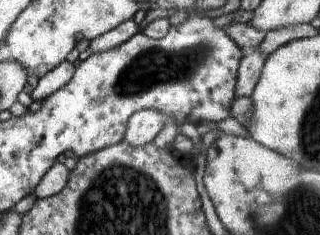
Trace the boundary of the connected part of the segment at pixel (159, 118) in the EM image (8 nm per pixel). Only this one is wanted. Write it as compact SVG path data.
M143 109L134 112L125 129L125 140L130 145L140 147L150 143L160 130L170 122L178 124L171 115L160 110Z

